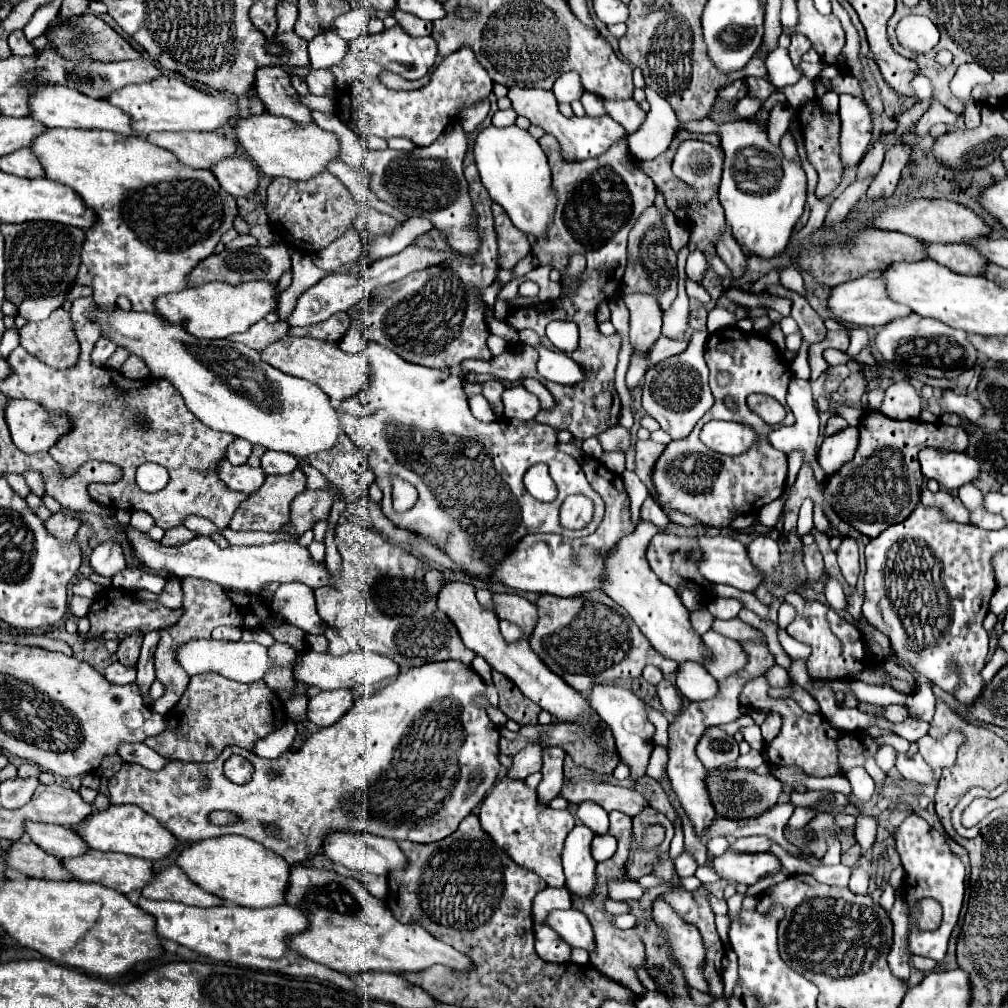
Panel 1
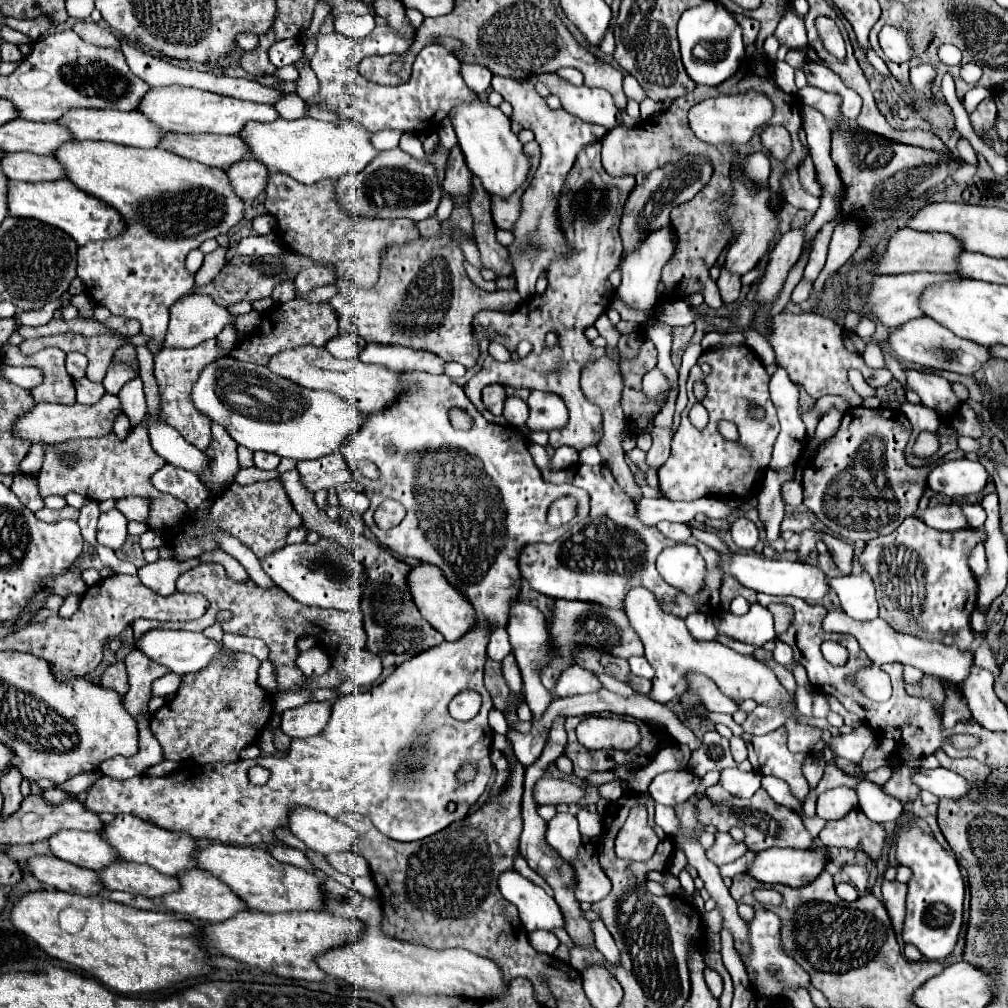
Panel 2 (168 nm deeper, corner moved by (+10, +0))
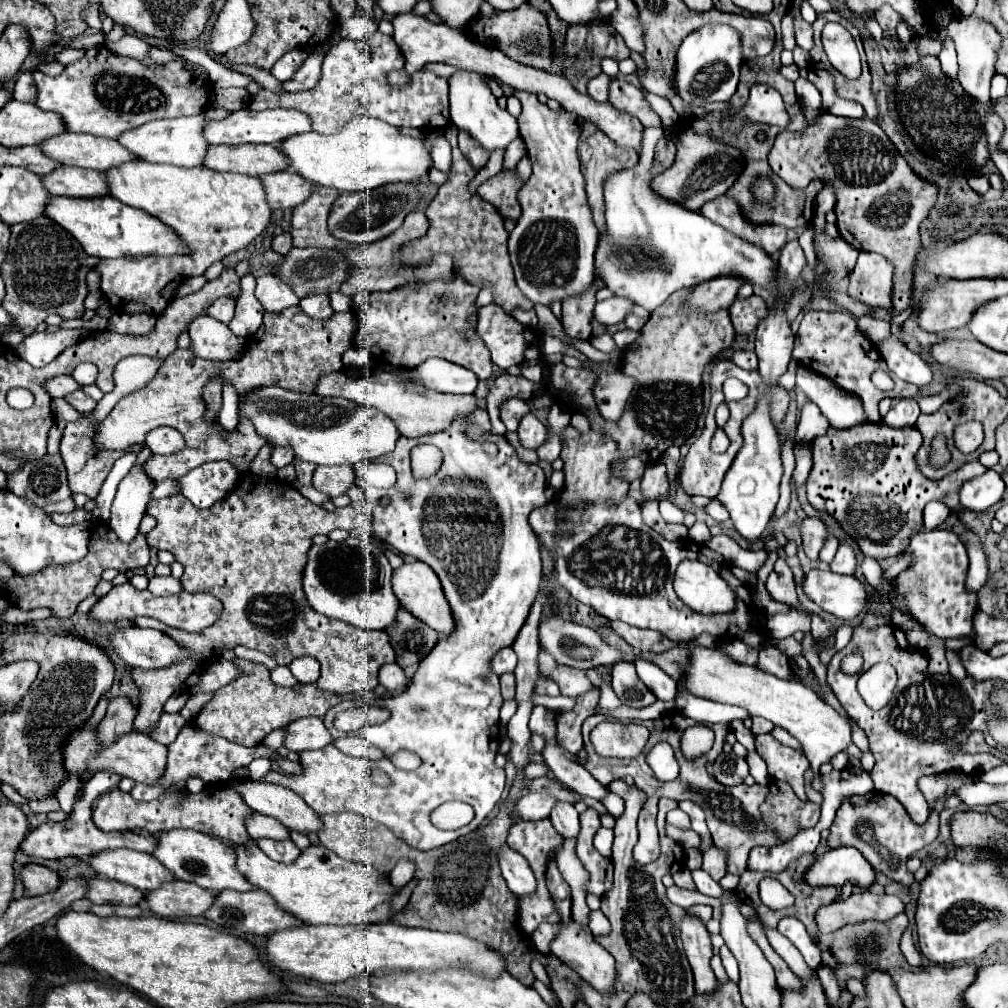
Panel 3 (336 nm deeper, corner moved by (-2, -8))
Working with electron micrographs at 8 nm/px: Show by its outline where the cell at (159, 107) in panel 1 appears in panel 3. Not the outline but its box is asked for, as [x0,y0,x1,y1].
[205,108,313,144]

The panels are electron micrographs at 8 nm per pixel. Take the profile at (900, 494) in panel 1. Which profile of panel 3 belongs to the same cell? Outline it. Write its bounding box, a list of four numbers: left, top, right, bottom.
[807,424,987,560]

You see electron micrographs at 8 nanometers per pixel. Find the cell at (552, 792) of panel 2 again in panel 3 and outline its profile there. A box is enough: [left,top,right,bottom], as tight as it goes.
[515,792,557,820]

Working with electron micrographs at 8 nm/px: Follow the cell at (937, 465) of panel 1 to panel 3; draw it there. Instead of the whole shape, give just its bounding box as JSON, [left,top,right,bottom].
[959,470,1005,512]

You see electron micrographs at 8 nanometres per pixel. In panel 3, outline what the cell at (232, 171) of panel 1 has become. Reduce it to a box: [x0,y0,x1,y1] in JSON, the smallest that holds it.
[261,170,315,210]

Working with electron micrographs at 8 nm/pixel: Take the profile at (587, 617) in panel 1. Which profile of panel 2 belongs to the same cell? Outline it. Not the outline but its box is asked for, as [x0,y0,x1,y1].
[541,600,643,690]

